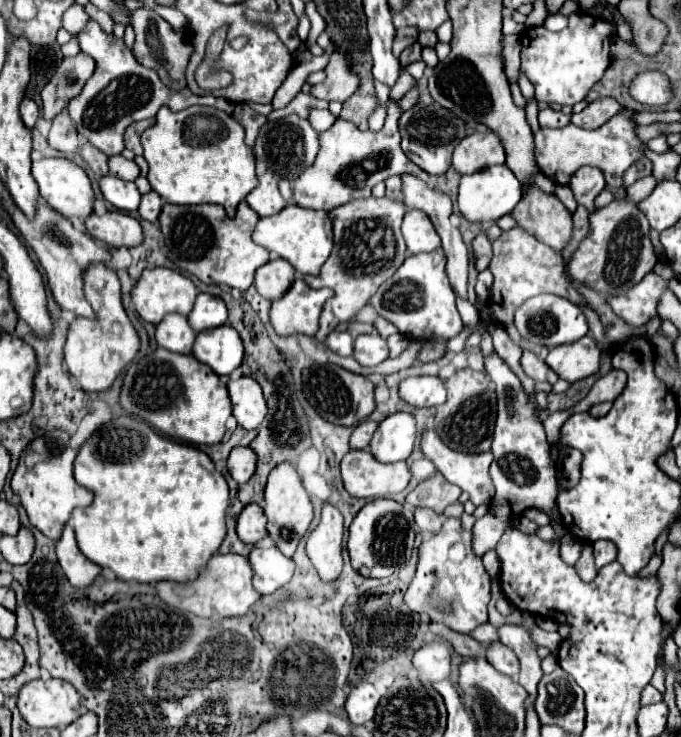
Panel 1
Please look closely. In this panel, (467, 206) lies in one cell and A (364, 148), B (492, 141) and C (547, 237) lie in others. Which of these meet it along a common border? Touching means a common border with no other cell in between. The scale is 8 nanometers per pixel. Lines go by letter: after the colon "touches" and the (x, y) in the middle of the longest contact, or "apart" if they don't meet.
A: apart
B: touches (483, 168)
C: touches (518, 203)

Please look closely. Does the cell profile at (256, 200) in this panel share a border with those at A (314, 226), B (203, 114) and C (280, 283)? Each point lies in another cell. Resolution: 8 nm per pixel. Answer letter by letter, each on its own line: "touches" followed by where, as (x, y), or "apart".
A: touches (274, 213)
B: touches (253, 188)
C: apart

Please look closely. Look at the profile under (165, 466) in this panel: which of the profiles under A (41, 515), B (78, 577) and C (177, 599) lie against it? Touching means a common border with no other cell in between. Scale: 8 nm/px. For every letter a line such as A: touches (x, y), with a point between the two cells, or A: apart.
A: touches (79, 485)
B: touches (81, 550)
C: touches (197, 574)

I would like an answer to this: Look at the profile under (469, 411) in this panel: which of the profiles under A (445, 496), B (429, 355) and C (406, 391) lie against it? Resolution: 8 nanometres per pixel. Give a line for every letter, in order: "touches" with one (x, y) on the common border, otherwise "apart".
A: apart
B: apart
C: touches (446, 395)

